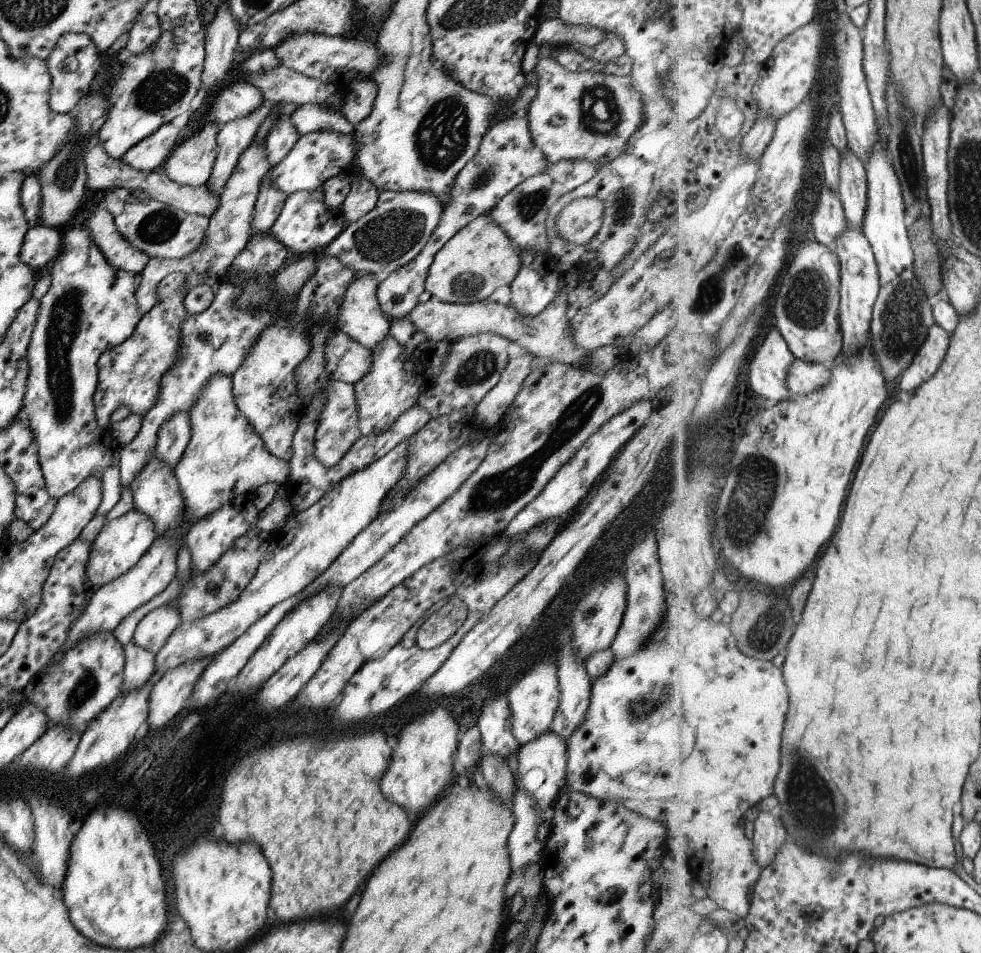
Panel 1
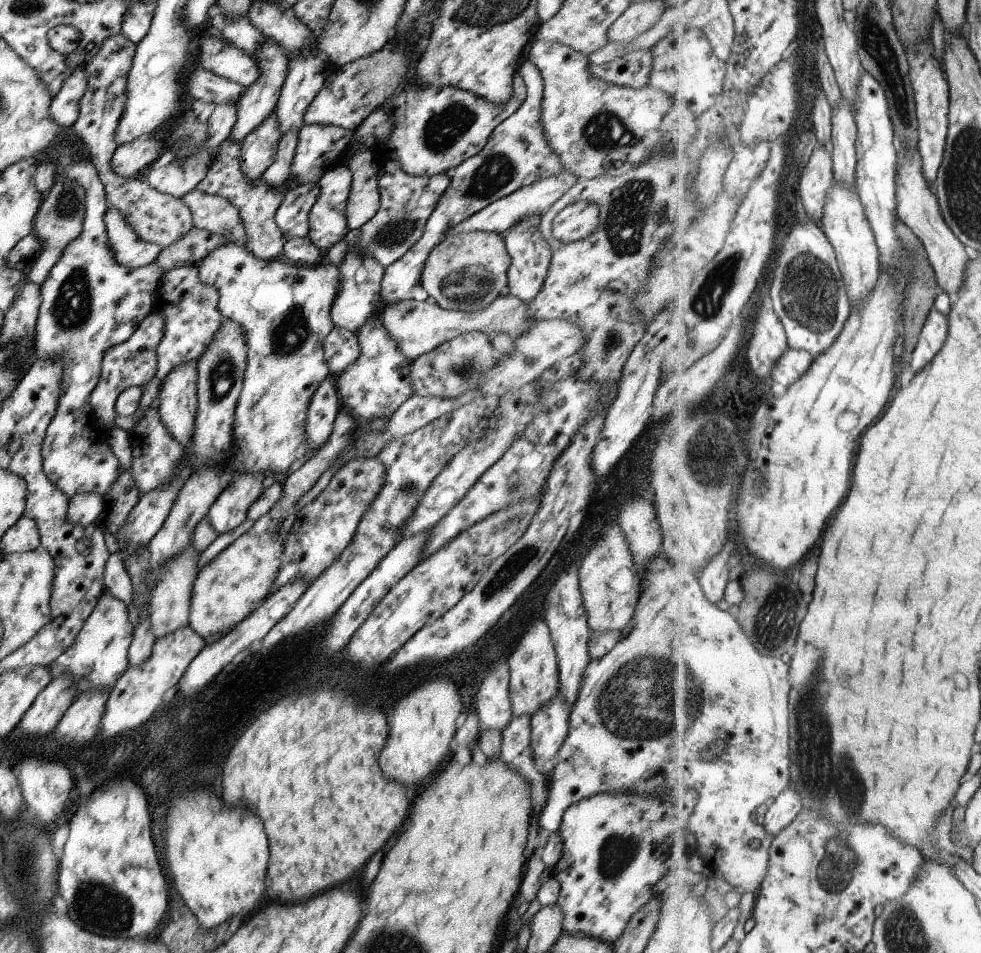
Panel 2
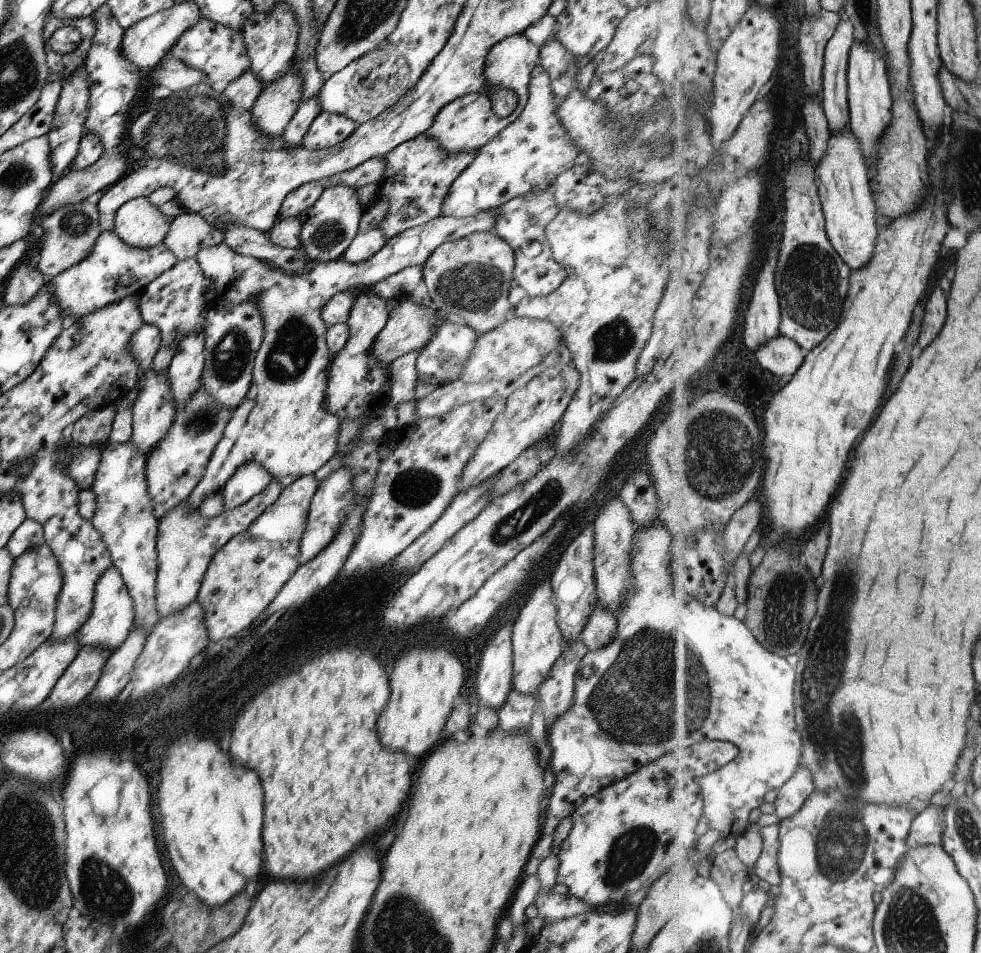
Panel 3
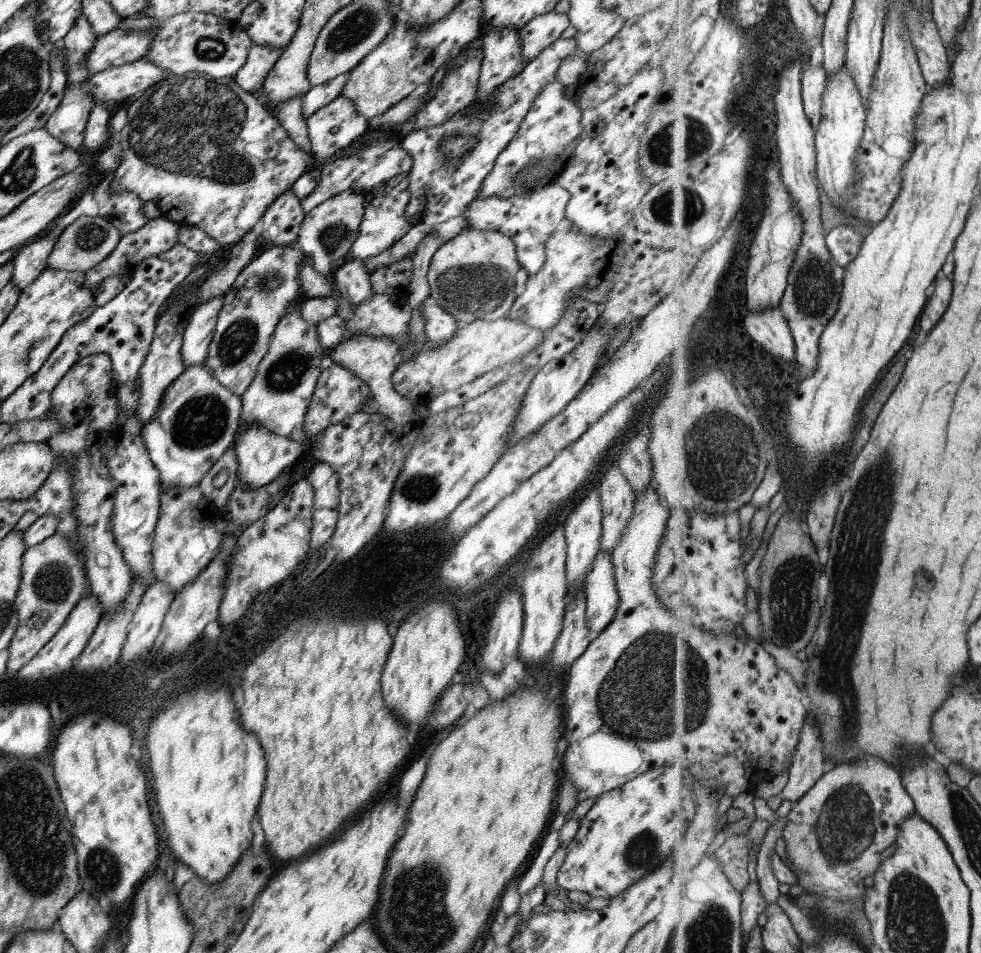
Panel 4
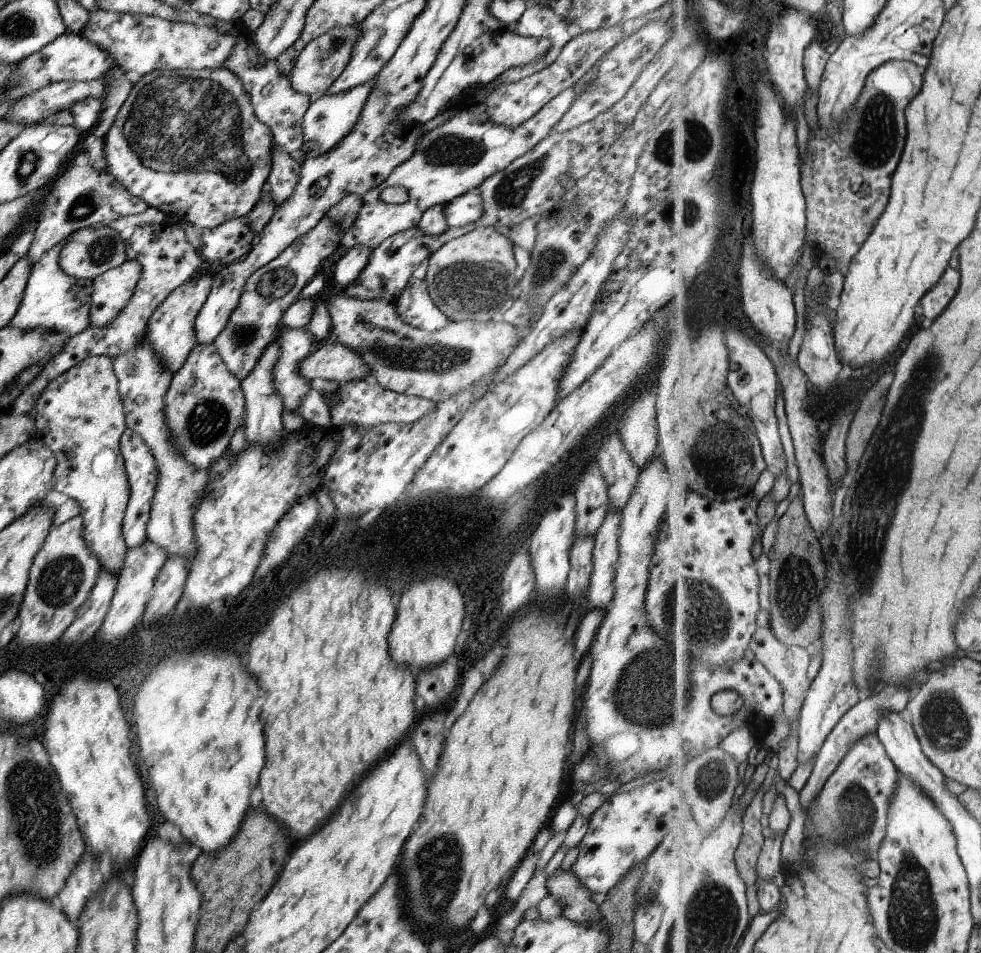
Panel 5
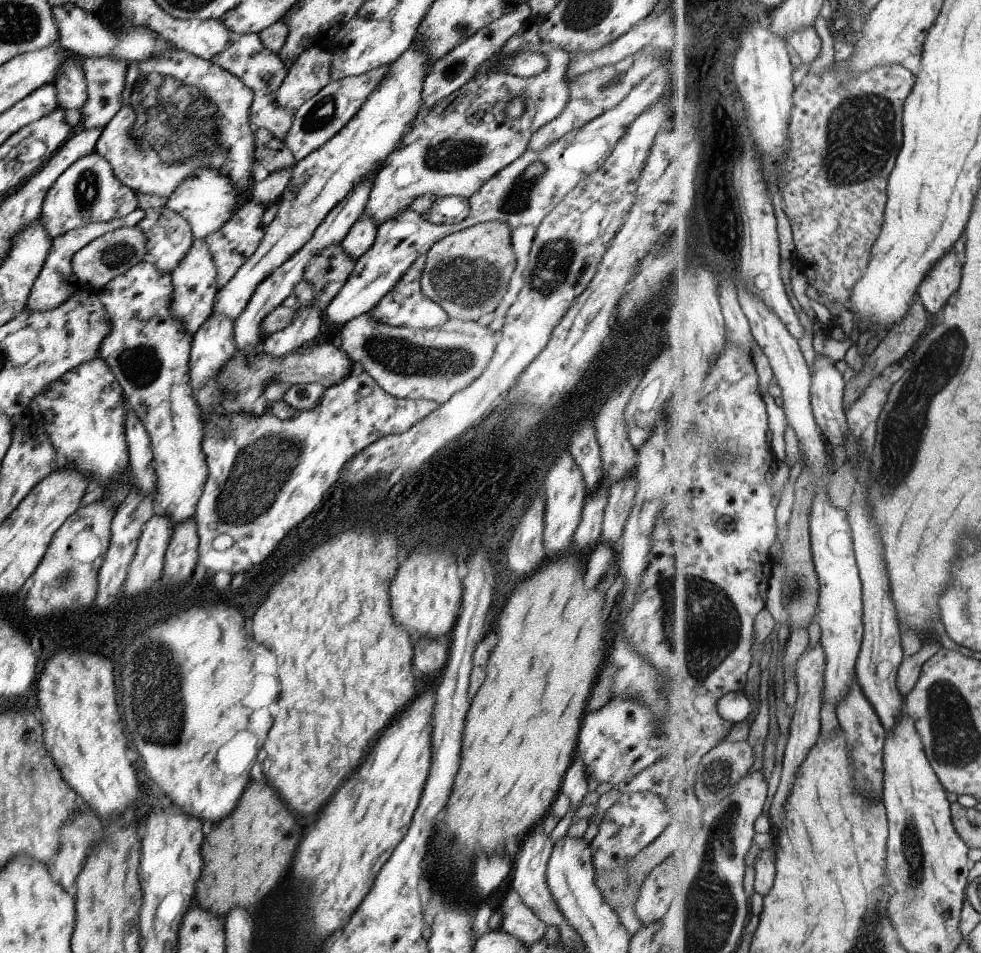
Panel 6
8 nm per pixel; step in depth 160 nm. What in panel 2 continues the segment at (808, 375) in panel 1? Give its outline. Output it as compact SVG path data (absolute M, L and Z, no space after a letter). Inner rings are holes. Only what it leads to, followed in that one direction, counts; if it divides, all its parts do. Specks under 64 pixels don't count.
M789 347L774 364L772 378L788 388L793 382L799 380L799 377L803 376L813 363L814 356L810 352Z

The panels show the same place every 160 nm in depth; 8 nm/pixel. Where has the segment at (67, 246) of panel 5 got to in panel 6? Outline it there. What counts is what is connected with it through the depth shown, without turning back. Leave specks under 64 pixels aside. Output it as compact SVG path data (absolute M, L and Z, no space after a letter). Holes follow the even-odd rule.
M137 226L119 227L111 232L98 236L71 257L71 268L74 280L81 287L99 290L106 286L117 275L129 270L131 266L141 262L146 253L146 236Z

